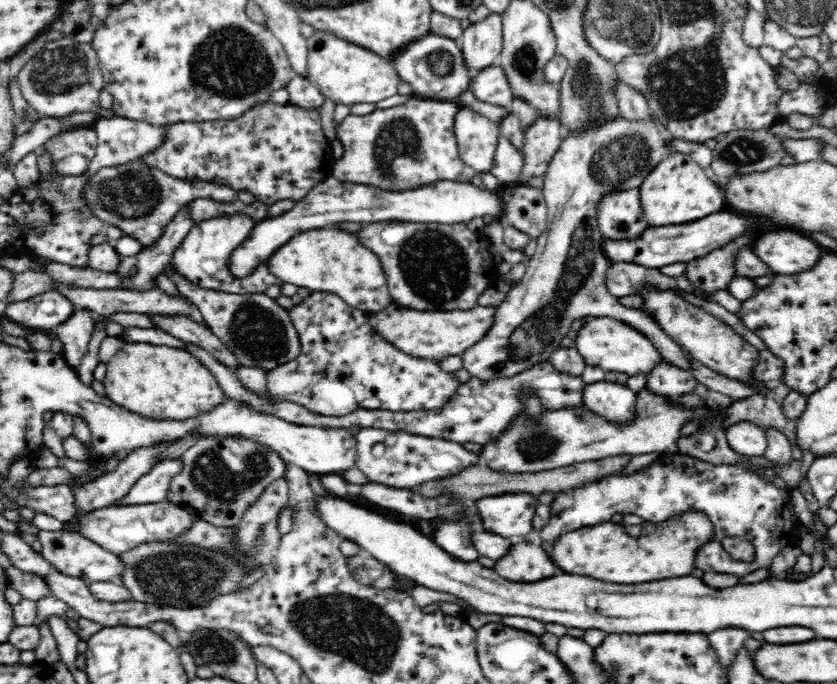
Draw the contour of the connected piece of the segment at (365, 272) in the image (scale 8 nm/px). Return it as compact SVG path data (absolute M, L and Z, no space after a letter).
M325 227L301 232L277 248L266 263L271 274L284 285L290 283L311 291L336 294L366 313L380 312L394 302L380 259L355 234L342 229Z

